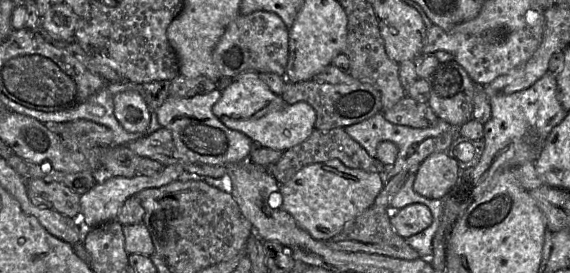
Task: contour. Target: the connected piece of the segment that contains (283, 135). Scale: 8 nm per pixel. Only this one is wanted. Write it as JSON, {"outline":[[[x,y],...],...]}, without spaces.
{"outline":[[[254,74],[233,76],[236,81],[221,90],[213,114],[228,128],[237,130],[255,145],[285,151],[305,141],[314,131],[316,111],[306,102],[286,103]]]}

